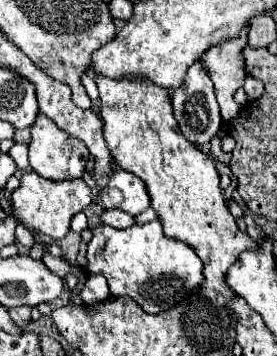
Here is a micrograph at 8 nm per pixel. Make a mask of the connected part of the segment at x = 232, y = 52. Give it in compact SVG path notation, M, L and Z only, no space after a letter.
M247 29L241 31L237 39L229 39L217 47L211 47L205 53L203 67L209 73L215 93L217 93L217 103L221 107L221 117L225 123L233 119L241 111L241 107L233 101L233 93L241 87L245 81L245 59L241 55L241 47L247 43Z

